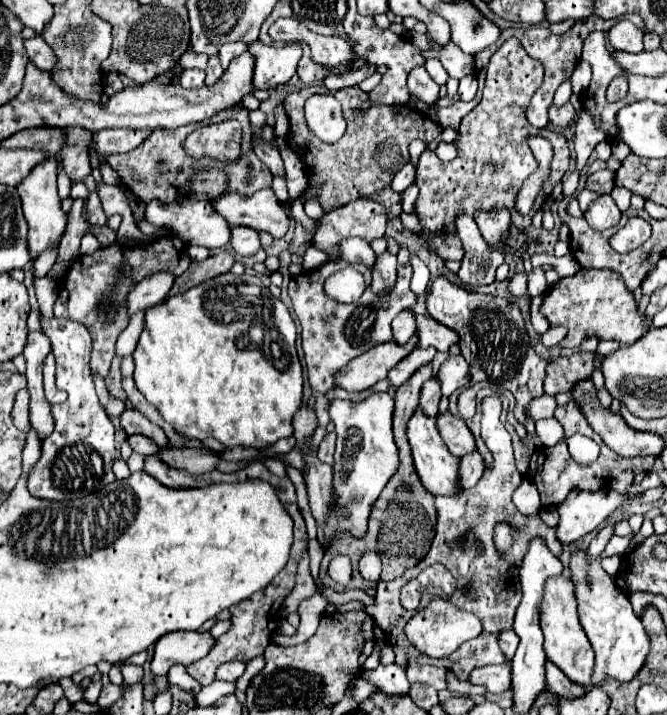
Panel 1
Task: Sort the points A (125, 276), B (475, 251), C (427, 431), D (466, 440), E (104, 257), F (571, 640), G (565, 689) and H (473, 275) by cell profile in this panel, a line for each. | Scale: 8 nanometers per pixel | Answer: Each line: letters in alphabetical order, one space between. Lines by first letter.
A E
B H
C
D
F
G

